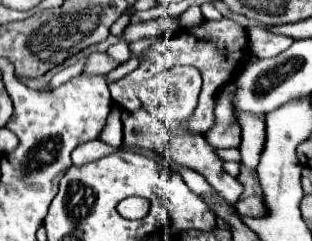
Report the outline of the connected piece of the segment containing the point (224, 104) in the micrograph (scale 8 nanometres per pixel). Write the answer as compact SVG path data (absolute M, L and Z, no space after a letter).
M229 82L217 94L215 124L205 134L207 142L215 148L239 148L239 144L241 144L241 128L235 124L235 116L233 116L233 98L231 98L233 88L235 88L235 84Z

